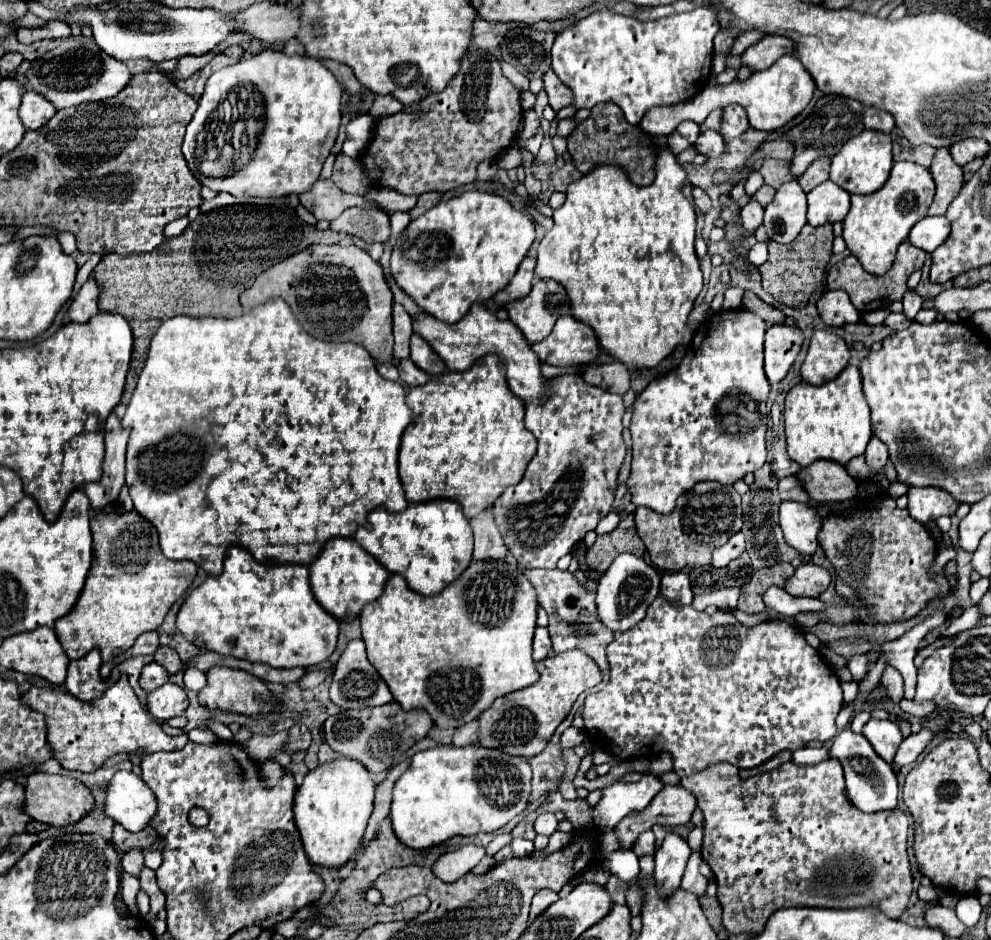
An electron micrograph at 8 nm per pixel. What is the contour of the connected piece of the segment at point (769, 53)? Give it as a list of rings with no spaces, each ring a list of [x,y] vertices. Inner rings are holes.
[[[769,34],[769,36],[763,36],[757,44],[749,46],[741,54],[741,64],[751,68],[753,72],[757,72],[757,70],[769,68],[777,58],[781,58],[785,54],[793,54],[793,42],[783,36]]]

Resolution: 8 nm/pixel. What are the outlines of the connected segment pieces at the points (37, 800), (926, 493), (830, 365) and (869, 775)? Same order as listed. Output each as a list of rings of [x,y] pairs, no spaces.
[[[31,774],[27,778],[27,802],[25,812],[43,824],[61,828],[67,824],[79,822],[83,816],[87,816],[95,808],[95,800],[87,786],[83,786],[79,780],[67,778],[67,776],[51,776],[51,774]]]
[[[909,488],[909,514],[921,524],[927,524],[929,520],[937,520],[941,516],[953,516],[959,502],[951,498],[951,494],[945,494],[945,490],[935,488]]]
[[[815,330],[807,358],[801,366],[801,376],[805,382],[821,386],[829,380],[835,380],[847,366],[849,358],[851,352],[841,336],[827,330]]]
[[[851,728],[841,730],[833,738],[833,746],[829,754],[843,764],[845,780],[847,780],[847,796],[859,810],[879,812],[879,810],[893,810],[897,806],[897,794],[899,794],[897,776],[891,764],[881,762],[881,758],[877,758],[873,746],[869,746],[863,734],[855,734]]]

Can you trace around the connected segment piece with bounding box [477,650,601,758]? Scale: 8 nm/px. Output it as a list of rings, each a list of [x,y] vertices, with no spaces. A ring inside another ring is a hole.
[[[581,650],[551,654],[537,664],[537,672],[539,680],[533,686],[497,698],[497,702],[479,716],[481,740],[477,744],[487,748],[501,748],[513,756],[537,756],[547,746],[557,726],[567,718],[577,696],[601,682],[599,666]]]

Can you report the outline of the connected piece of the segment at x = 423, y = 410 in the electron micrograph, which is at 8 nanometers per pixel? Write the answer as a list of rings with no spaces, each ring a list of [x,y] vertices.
[[[495,354],[477,360],[465,372],[433,376],[425,386],[411,388],[405,402],[415,416],[399,444],[399,476],[409,502],[449,498],[461,504],[471,520],[505,488],[521,482],[537,442],[523,424],[525,404],[509,390]]]

